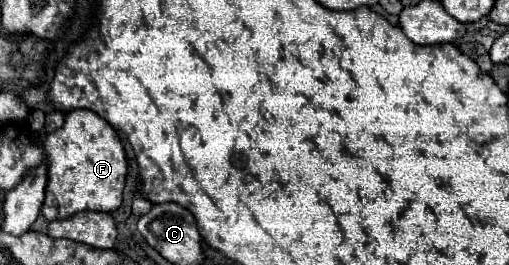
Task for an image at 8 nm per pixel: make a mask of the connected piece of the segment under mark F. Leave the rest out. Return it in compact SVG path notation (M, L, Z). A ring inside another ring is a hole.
M89 109L69 111L63 127L47 135L45 151L49 177L41 213L47 221L67 219L79 211L111 213L119 209L123 201L127 161L119 135L103 117Z

